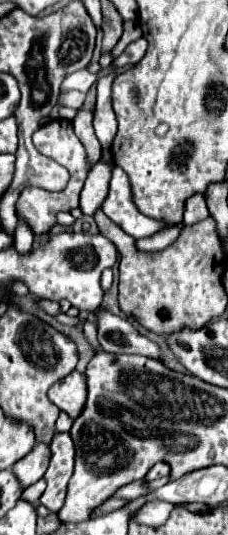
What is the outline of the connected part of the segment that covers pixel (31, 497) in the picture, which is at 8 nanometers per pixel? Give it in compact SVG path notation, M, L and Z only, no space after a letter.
M42 478L41 481L37 481L35 485L31 485L31 487L27 487L25 491L23 491L23 501L27 501L27 503L31 503L35 509L39 507L39 497L41 497L41 493L45 491L46 481Z

